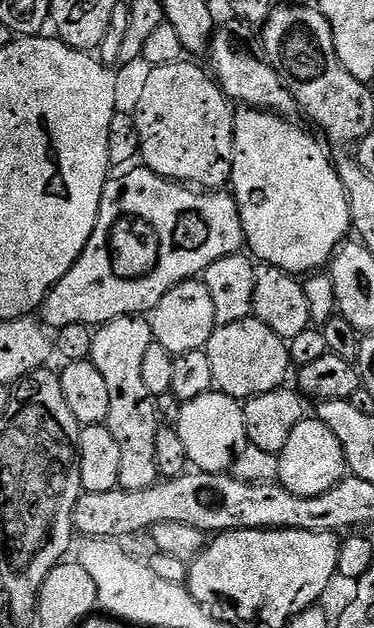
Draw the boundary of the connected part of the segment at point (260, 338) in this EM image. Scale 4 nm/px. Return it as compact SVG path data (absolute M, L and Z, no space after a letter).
M254 317L242 319L233 325L216 326L205 350L213 368L215 387L224 395L240 401L280 390L284 386L283 378L287 370L293 367L288 344L277 333L273 333L269 325Z

